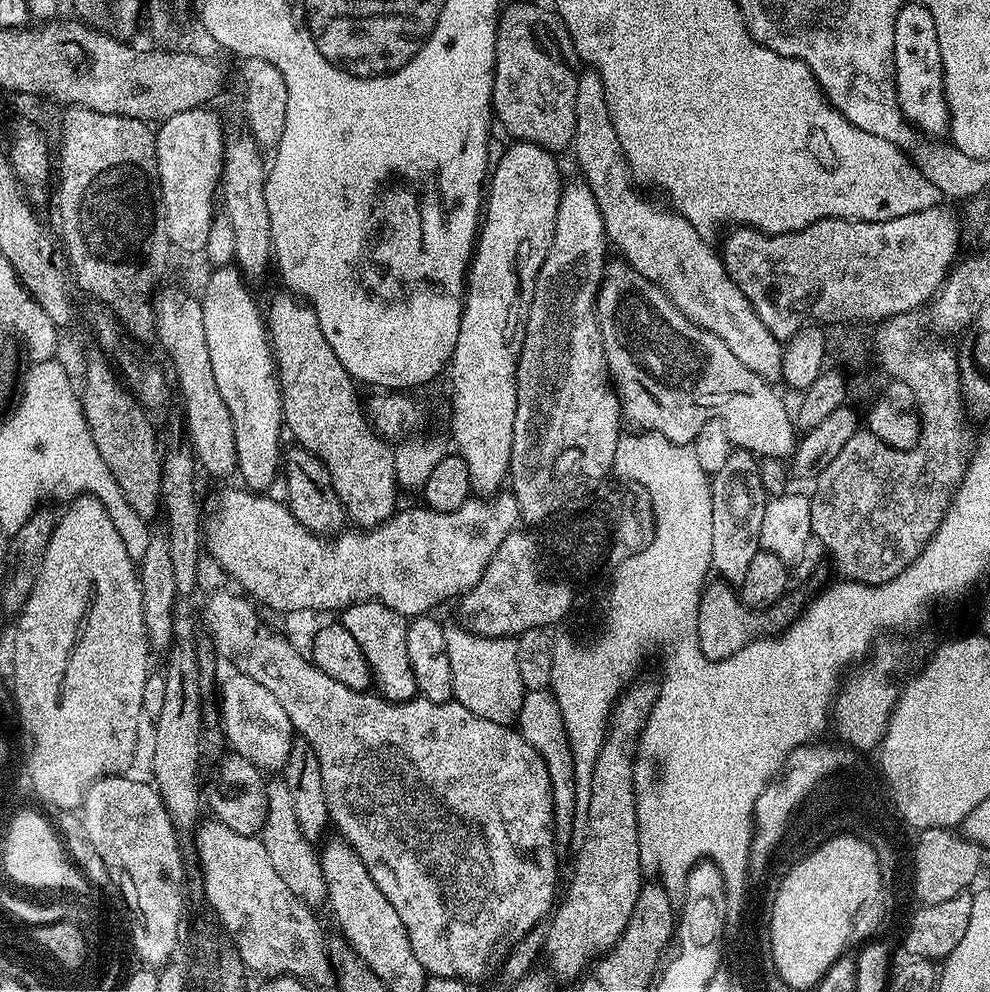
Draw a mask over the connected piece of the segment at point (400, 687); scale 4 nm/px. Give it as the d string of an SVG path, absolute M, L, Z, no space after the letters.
M367 600L361 604L351 604L343 609L342 623L362 646L366 662L372 671L374 688L385 700L413 699L417 695L414 670L410 670L410 653L406 650L406 630L408 620L402 614L390 610L378 600Z

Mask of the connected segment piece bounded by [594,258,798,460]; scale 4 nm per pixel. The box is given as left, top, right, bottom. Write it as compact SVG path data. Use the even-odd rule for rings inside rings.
M623 258L609 259L604 270L604 280L600 284L600 289L596 295L596 321L598 322L598 330L602 338L602 346L604 347L604 357L608 363L608 374L610 383L615 391L618 399L620 399L620 411L623 419L633 424L633 429L640 432L656 432L660 436L664 436L671 444L691 445L693 438L698 434L698 430L702 430L702 426L711 420L720 420L722 426L726 430L726 434L730 438L730 442L737 449L744 449L748 452L759 454L761 457L769 456L770 458L778 458L784 460L791 457L795 452L798 443L798 431L794 423L793 413L788 412L788 408L784 405L784 400L775 392L773 385L767 380L763 380L758 374L754 374L754 370L750 370L746 366L742 366L742 362L738 362L738 358L734 358L734 354L730 354L730 346L726 346L726 342L722 342L722 338L718 338L714 334L710 334L710 330L702 330L694 322L690 322L690 318L686 318L686 314L682 314L682 310L678 310L678 306L674 306L674 302L665 292L654 282L650 282L646 278L642 278L642 274L638 274L638 270L634 270L628 261Z

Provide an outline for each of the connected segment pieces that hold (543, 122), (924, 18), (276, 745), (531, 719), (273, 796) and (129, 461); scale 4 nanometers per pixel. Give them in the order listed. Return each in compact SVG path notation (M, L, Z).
M512 4L503 9L498 17L496 25L496 69L492 75L492 111L495 119L510 136L509 139L523 143L538 143L548 151L557 151L558 134L560 137L569 139L576 130L576 102L577 102L577 78L580 73L580 59L576 52L574 42L566 30L566 26L560 21L559 16L551 7L539 8L536 4Z
M919 2L901 3L898 18L894 18L894 66L896 97L905 120L925 137L943 137L948 131L948 103L944 93L942 50L938 50L934 14Z
M232 674L220 688L218 711L219 727L231 751L246 758L246 762L265 773L272 772L275 768L276 771L283 769L292 749L294 729L290 718L286 718L286 710L282 710L278 698L274 698L266 686L254 682L254 678L249 676Z
M551 689L527 691L516 715L517 729L528 745L534 746L550 774L552 790L553 841L562 847L569 844L576 826L576 783L574 782L572 749L565 734L562 712Z
M276 778L273 784L271 781L267 785L267 790L266 822L258 835L262 846L266 846L270 863L274 865L274 870L278 870L278 878L282 878L282 882L286 882L290 890L294 890L294 894L302 903L309 906L323 905L328 899L326 878L322 874L317 849L305 838L302 828L298 826L298 818L294 815L294 798L280 778Z
M103 357L89 359L85 363L82 373L83 386L80 386L80 407L87 420L87 428L90 430L91 438L94 439L94 446L98 449L98 454L105 462L107 469L114 476L119 489L122 490L123 497L129 502L132 509L139 517L146 521L153 521L154 516L158 516L162 501L161 496L161 453L160 445L156 440L156 432L150 422L149 413L141 407L131 392L124 387L119 375L111 366L111 363Z

